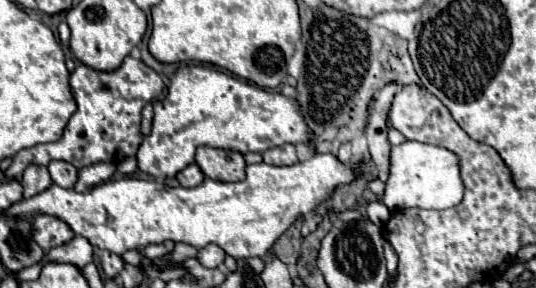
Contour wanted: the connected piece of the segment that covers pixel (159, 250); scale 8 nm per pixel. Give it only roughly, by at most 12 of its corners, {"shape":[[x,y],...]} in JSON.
{"shape":[[168,240],[143,249],[146,256],[156,259],[171,252],[175,243]]}

